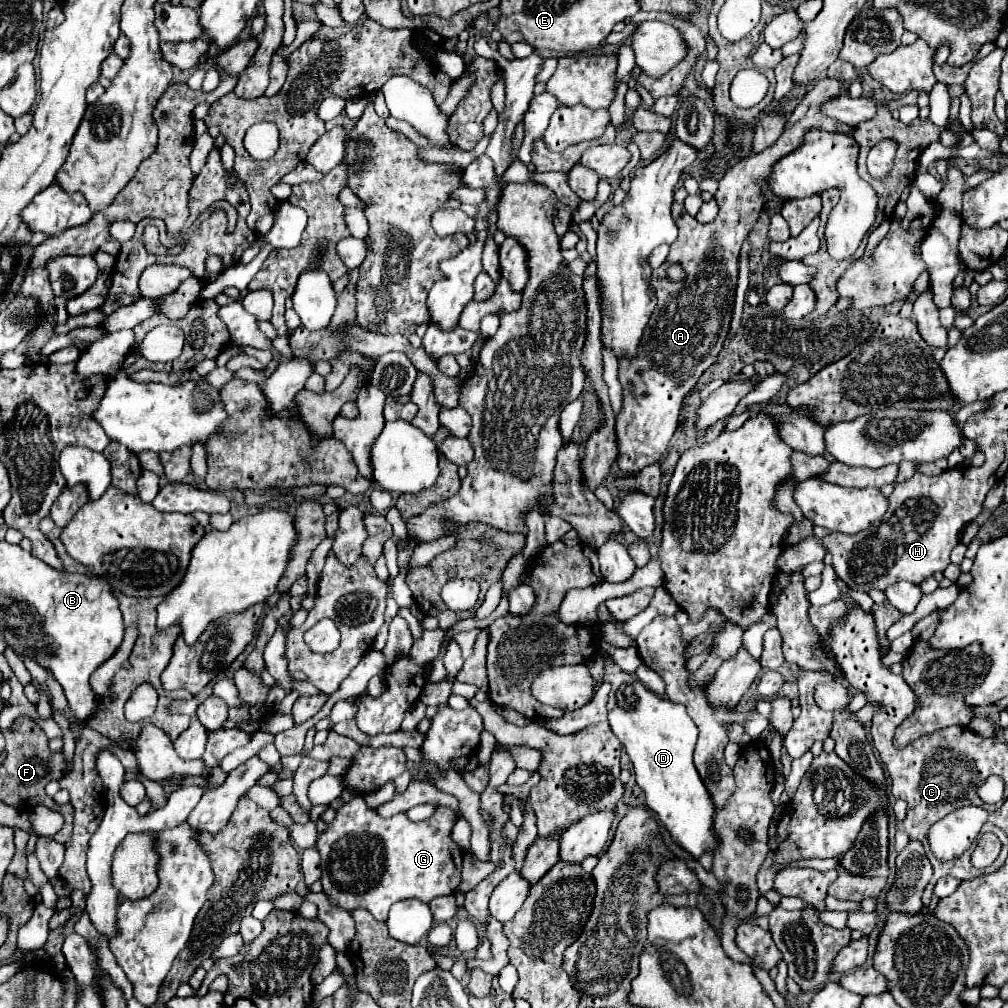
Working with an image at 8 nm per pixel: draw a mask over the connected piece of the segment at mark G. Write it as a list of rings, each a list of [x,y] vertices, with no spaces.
[[[354,797],[352,801],[344,803],[342,809],[336,811],[336,819],[328,825],[326,831],[318,835],[316,849],[320,851],[320,867],[322,867],[322,887],[328,895],[328,901],[346,909],[354,911],[358,907],[370,911],[376,919],[386,921],[388,909],[392,903],[416,897],[424,903],[430,903],[434,897],[454,893],[460,885],[460,871],[462,871],[462,855],[460,847],[454,845],[450,839],[452,825],[456,823],[456,815],[448,807],[438,807],[436,813],[420,823],[414,823],[406,817],[406,813],[398,813],[390,819],[380,817],[374,809],[366,807],[362,797]]]

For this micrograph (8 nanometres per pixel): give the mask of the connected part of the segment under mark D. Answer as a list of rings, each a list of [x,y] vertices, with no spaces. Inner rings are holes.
[[[636,683],[636,689],[622,689],[620,693],[618,691],[620,689],[616,689],[616,707],[608,709],[608,721],[634,765],[634,777],[646,795],[646,805],[670,831],[672,839],[696,859],[704,851],[714,851],[714,807],[692,763],[692,753],[698,737],[696,725],[692,723],[684,707],[652,693],[642,683]]]

